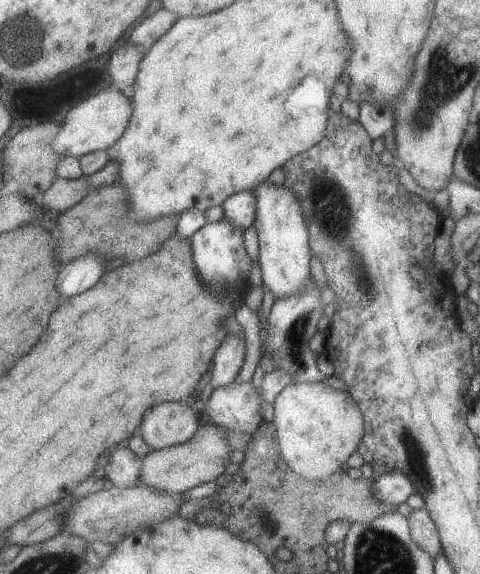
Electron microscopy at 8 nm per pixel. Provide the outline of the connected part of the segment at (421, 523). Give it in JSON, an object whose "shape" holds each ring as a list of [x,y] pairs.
{"shape":[[[425,507],[421,509],[410,509],[407,515],[410,538],[432,558],[442,553],[436,525],[432,522]]]}

